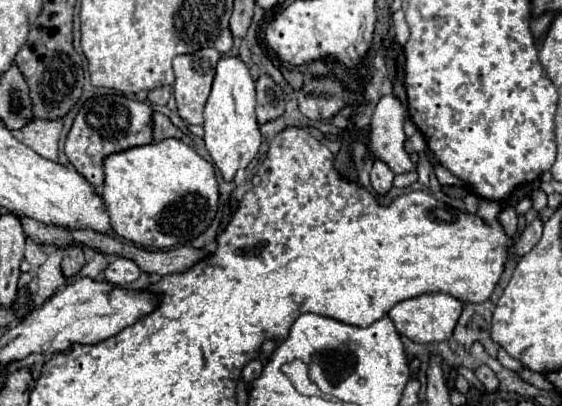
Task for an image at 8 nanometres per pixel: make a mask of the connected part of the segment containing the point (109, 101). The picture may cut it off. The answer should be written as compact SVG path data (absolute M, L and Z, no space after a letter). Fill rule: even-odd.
M122 94L94 96L82 104L72 130L66 138L66 156L70 164L96 188L104 186L102 162L106 156L152 142L152 108L146 102L128 100Z

